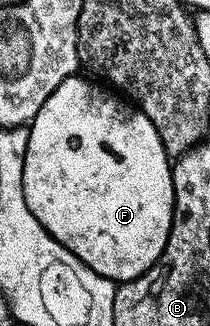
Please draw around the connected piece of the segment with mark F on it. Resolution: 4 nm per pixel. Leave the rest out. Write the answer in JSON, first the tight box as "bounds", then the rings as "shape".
{"bounds":[24,76,174,284],"shape":[[[73,76],[62,80],[62,84],[58,84],[58,88],[54,88],[54,92],[48,97],[46,104],[42,104],[42,108],[31,120],[28,131],[28,147],[24,157],[26,204],[30,208],[30,212],[34,212],[38,224],[42,224],[42,228],[46,228],[48,235],[54,240],[58,240],[58,244],[62,244],[64,249],[70,251],[74,256],[78,256],[78,260],[82,260],[82,264],[91,268],[99,278],[109,278],[113,284],[129,282],[145,274],[160,259],[166,248],[166,240],[170,236],[172,213],[174,212],[172,162],[170,161],[170,155],[164,151],[164,145],[154,128],[154,124],[150,124],[150,120],[141,110],[137,110],[131,105],[128,105],[129,107],[120,106],[121,99],[119,97],[116,97],[117,99],[111,98],[107,94],[109,91],[103,85],[97,84],[87,77],[84,77],[85,79],[80,77]]]}

